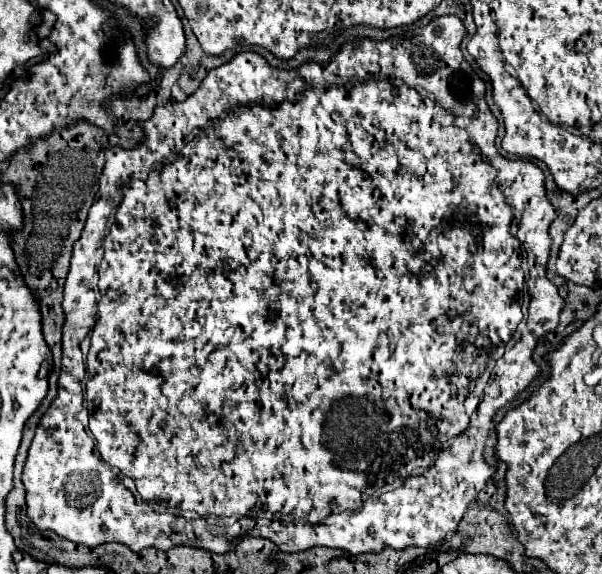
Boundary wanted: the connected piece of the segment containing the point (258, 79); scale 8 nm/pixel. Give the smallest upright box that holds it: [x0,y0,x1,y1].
[22,16,564,554]

